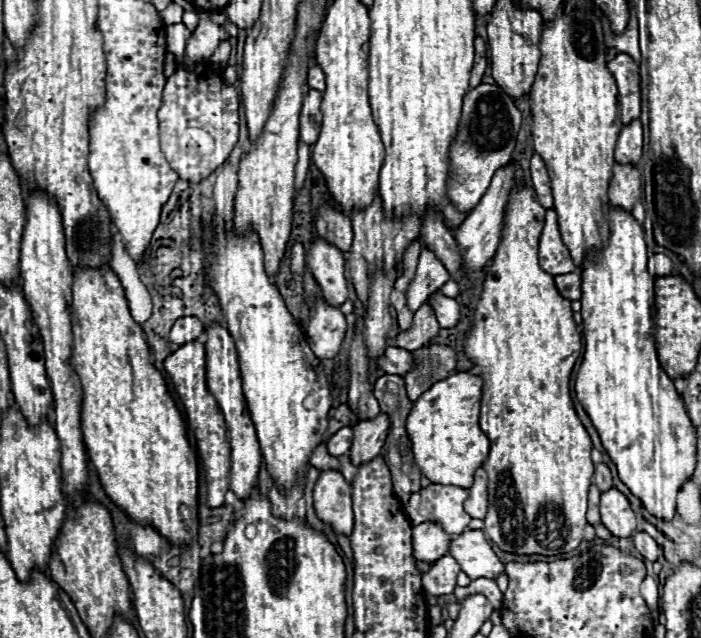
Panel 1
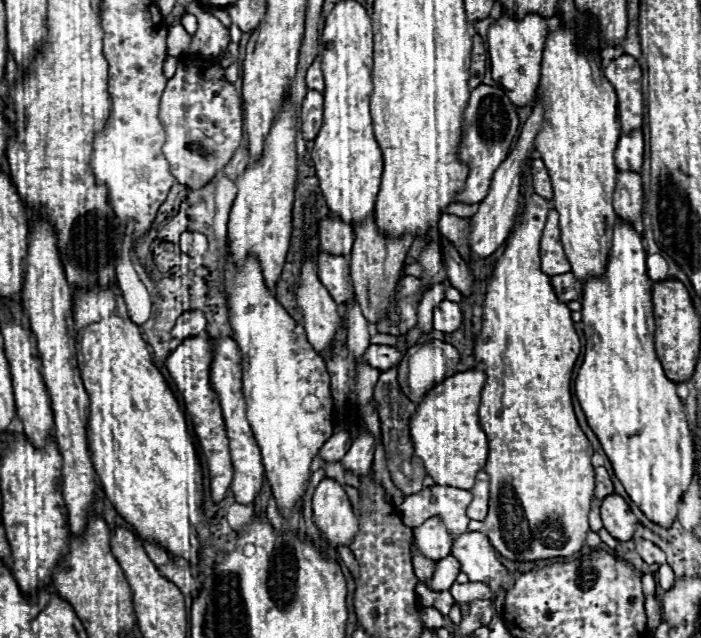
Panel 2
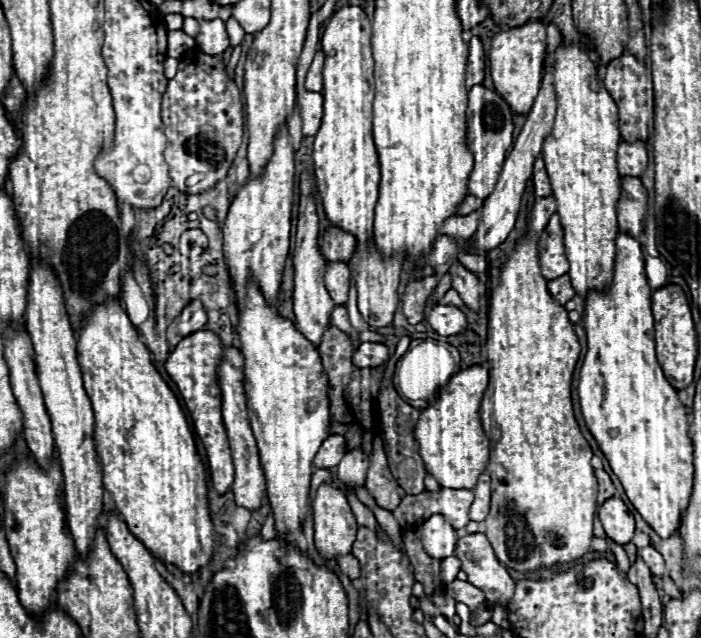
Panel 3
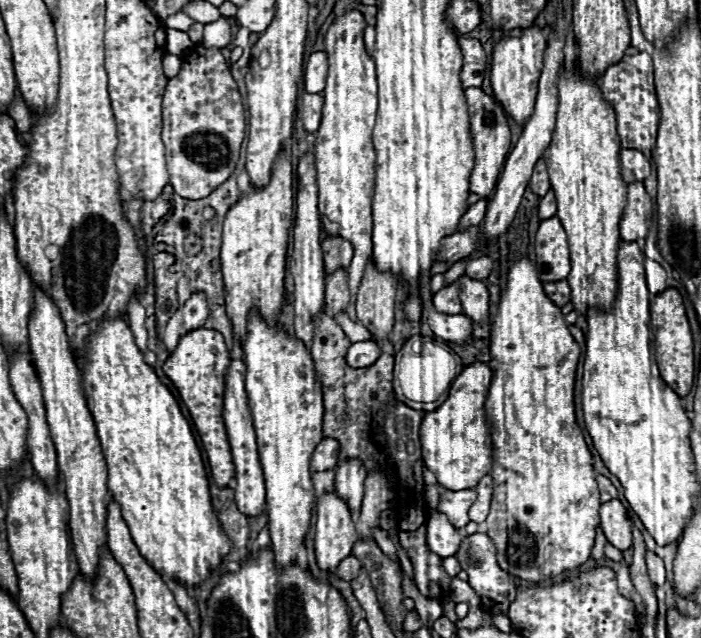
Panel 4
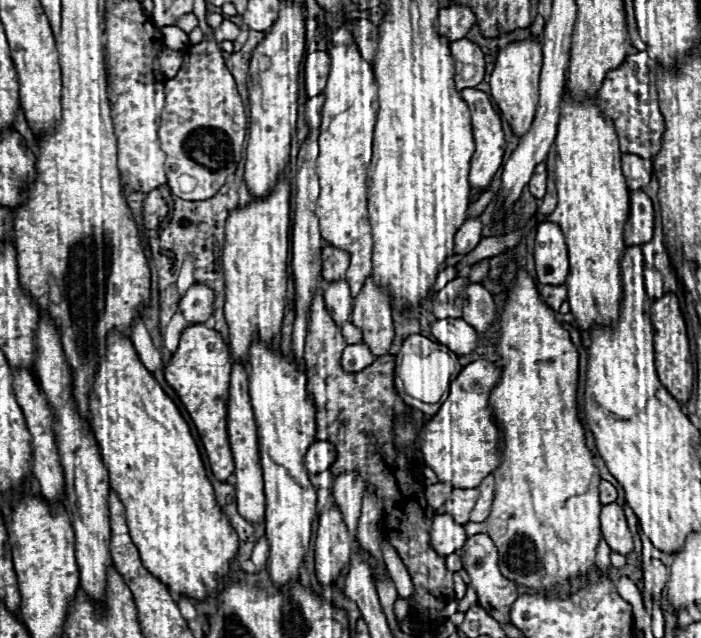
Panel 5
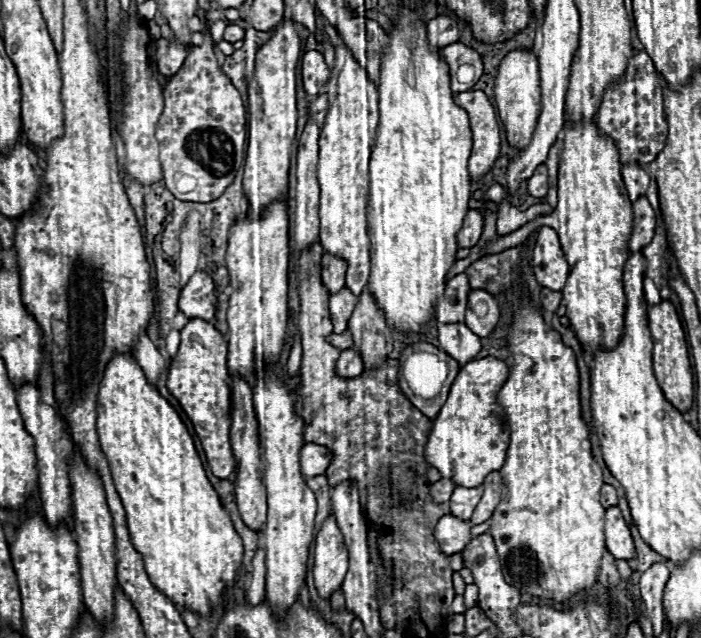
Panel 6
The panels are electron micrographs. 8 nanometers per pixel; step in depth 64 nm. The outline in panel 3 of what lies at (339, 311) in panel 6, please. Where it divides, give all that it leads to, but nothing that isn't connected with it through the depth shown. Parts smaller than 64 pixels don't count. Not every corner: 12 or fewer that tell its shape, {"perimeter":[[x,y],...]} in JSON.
{"perimeter":[[346,262],[324,266],[324,284],[336,302],[346,304],[350,268]]}

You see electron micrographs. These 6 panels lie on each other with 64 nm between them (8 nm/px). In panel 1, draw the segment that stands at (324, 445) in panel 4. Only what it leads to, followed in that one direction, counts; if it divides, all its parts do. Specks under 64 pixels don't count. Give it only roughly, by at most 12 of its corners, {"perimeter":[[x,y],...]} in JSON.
{"perimeter":[[340,428],[328,442],[332,456],[350,452],[352,428]]}

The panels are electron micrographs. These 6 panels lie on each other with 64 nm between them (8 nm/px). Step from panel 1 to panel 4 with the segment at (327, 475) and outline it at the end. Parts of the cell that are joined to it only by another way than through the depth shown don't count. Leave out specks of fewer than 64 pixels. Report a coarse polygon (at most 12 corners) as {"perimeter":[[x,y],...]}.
{"perimeter":[[336,492],[316,502],[316,560],[334,572],[358,534]]}

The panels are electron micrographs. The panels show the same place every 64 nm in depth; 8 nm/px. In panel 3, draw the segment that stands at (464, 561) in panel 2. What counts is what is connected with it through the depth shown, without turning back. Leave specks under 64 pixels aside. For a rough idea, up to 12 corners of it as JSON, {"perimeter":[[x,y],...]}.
{"perimeter":[[486,534],[458,538],[468,582],[490,606],[508,602],[514,580],[498,562]]}

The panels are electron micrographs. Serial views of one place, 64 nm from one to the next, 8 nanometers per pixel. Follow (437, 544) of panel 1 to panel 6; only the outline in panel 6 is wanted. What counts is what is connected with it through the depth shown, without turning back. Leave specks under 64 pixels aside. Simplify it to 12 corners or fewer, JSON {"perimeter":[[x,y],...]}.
{"perimeter":[[446,514],[434,528],[444,554],[462,552],[472,540],[470,522]]}

